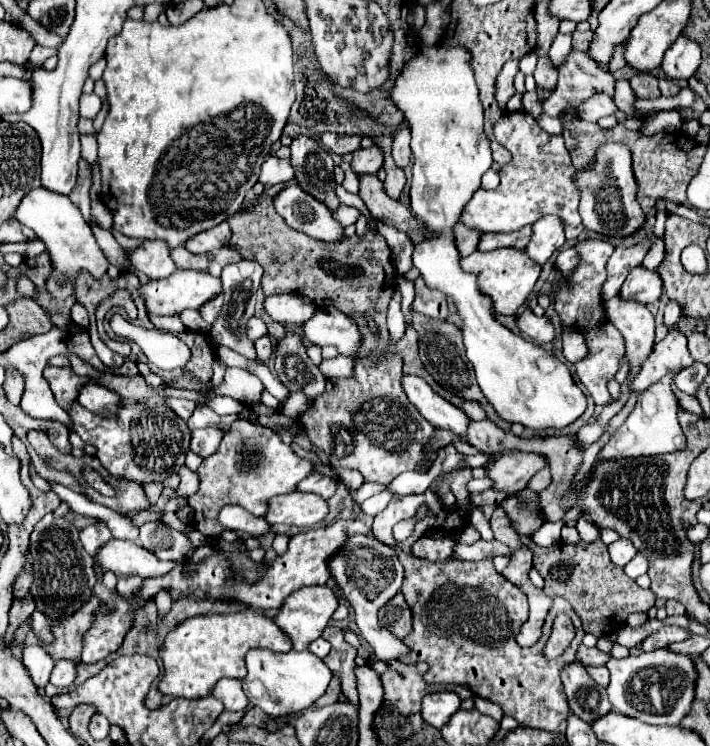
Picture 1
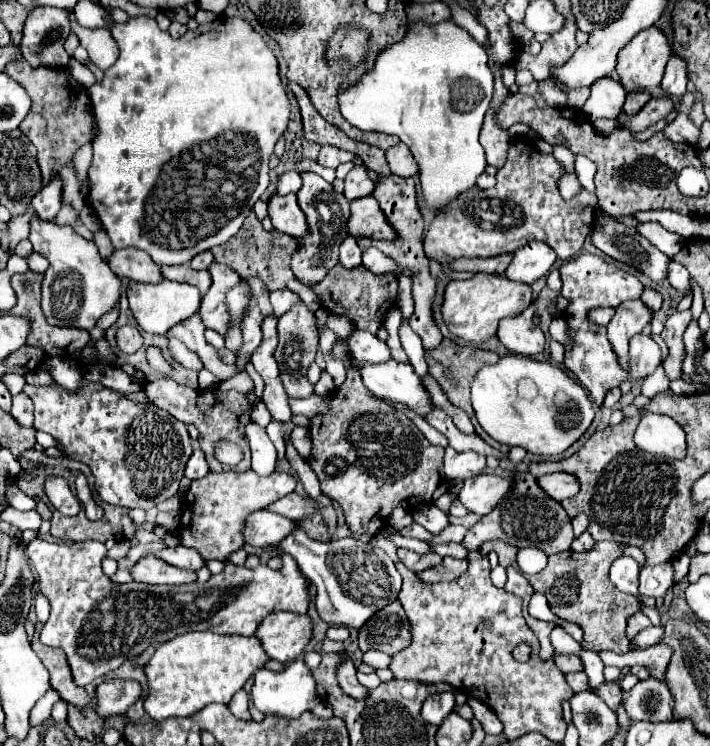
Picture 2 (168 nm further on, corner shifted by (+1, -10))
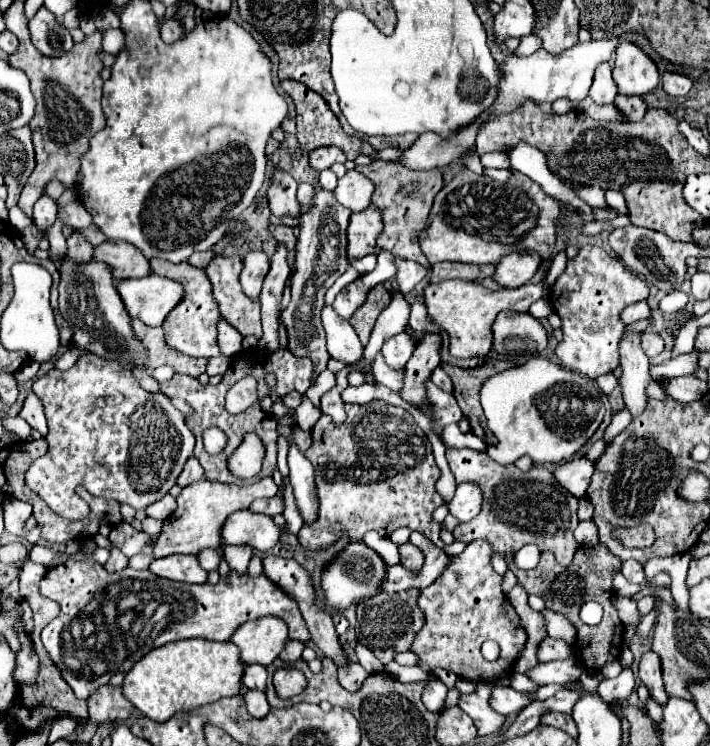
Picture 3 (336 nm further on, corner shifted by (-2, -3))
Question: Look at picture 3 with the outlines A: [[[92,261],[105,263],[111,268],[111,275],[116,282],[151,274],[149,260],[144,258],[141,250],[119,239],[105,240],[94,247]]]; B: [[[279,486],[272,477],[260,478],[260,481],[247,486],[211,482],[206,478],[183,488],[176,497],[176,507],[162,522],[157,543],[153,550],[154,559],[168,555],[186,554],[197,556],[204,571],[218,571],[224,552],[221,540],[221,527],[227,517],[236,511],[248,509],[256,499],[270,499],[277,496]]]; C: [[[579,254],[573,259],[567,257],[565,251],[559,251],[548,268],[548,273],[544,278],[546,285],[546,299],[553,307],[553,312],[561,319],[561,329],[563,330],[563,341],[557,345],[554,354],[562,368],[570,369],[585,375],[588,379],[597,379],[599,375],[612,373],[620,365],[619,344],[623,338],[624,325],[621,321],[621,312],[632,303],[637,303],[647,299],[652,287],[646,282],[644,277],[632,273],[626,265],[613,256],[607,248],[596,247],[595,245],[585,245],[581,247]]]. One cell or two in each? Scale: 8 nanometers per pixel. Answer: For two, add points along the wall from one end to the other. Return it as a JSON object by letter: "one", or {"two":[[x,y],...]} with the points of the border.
{"A":"one","B":{"two":[[221,546],[219,545],[215,549],[211,547],[203,548],[195,555]]},"C":{"two":[[568,260],[564,269],[548,288]]}}

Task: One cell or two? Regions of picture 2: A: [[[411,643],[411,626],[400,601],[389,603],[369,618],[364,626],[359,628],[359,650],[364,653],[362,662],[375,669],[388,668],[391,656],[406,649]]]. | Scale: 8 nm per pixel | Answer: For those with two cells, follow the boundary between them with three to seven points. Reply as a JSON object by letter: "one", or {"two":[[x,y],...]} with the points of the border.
{"A":{"two":[[364,653],[367,650],[374,649],[383,651],[390,657]]}}

